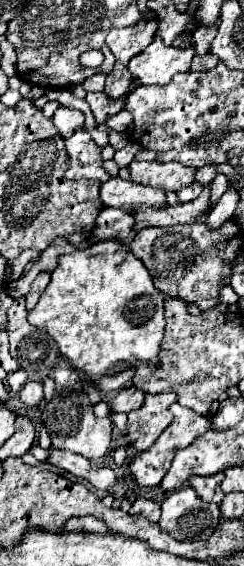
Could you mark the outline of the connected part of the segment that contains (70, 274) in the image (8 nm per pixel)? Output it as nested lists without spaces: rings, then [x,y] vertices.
[[[105,240],[59,258],[57,270],[51,272],[49,286],[41,294],[37,306],[29,312],[27,320],[37,328],[45,328],[57,342],[61,356],[65,356],[75,370],[83,372],[99,392],[117,392],[129,386],[137,362],[151,360],[159,354],[165,328],[163,294],[153,286],[147,268],[131,254],[127,244]]]

